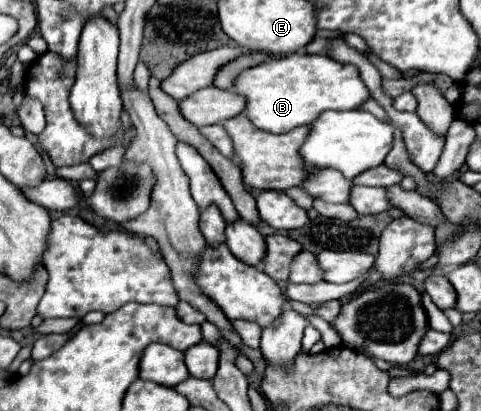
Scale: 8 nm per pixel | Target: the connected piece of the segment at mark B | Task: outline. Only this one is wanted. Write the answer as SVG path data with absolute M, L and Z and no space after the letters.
M288 54L282 58L268 58L266 62L244 70L232 88L236 94L246 96L248 104L244 114L250 118L250 122L266 132L290 132L296 126L312 124L322 112L326 110L354 110L360 108L370 98L368 88L362 84L362 78L358 76L358 68L352 64L342 64L338 60L332 60L326 54Z

